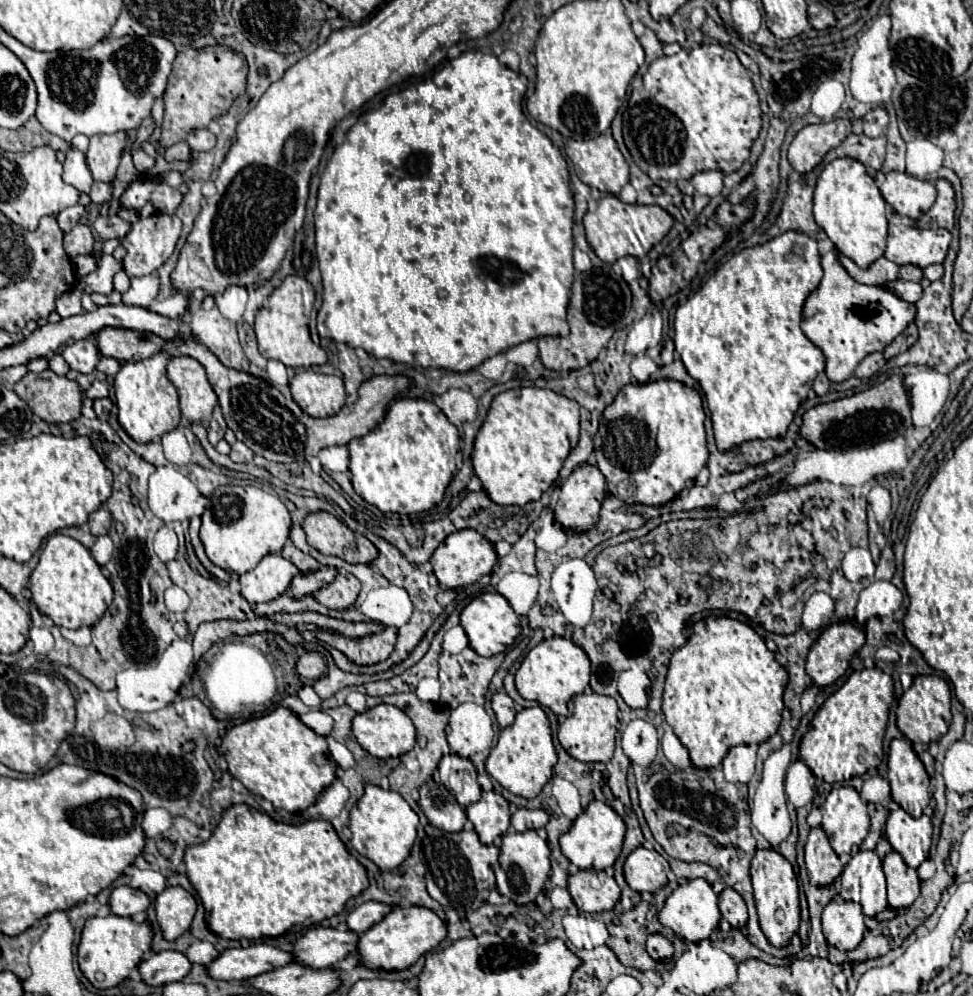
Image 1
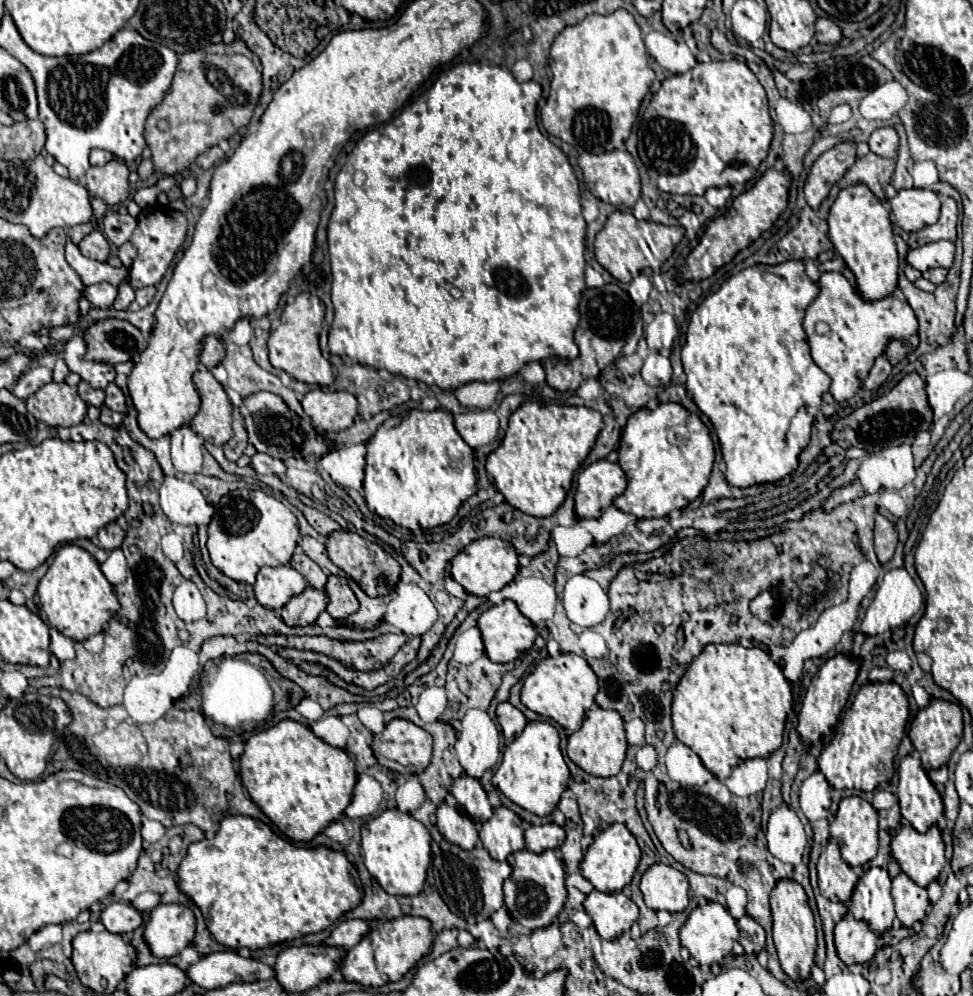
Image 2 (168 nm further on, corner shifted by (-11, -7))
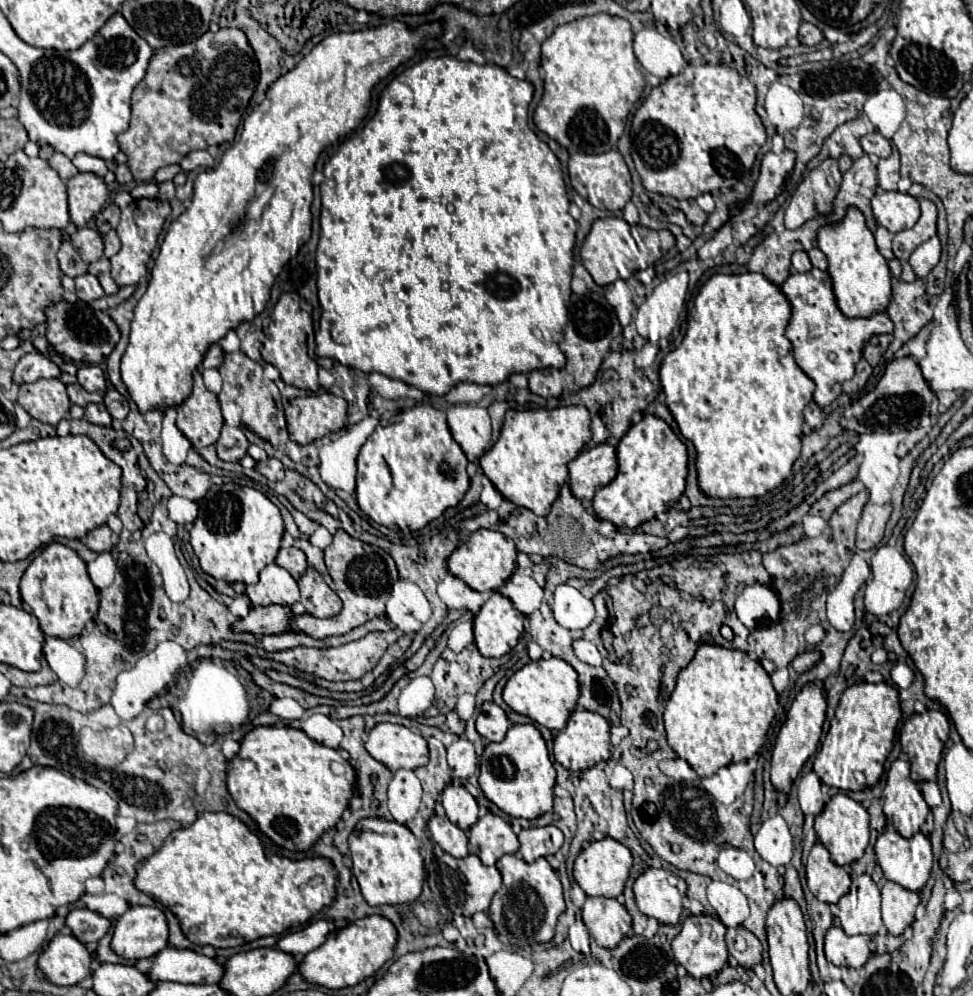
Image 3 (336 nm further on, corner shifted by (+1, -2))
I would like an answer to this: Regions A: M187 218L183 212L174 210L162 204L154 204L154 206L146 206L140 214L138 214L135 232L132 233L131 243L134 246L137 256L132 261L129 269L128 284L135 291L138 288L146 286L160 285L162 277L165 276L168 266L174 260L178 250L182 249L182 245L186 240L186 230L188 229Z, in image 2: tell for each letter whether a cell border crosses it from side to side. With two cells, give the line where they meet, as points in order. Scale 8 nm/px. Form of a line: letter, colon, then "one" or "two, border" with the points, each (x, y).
A: one

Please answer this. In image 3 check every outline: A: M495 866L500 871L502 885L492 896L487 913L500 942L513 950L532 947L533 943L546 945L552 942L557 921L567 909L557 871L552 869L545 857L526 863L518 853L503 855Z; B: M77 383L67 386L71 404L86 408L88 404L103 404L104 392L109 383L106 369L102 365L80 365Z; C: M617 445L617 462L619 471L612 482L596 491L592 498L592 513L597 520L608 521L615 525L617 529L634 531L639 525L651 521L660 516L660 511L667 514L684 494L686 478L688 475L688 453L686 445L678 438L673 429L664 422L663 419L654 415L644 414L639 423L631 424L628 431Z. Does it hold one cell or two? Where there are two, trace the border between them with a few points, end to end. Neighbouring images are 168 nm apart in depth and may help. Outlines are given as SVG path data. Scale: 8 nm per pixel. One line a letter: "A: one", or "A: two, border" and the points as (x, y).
A: one
B: two, border (77, 383), (86, 390), (100, 390), (103, 392)
C: one

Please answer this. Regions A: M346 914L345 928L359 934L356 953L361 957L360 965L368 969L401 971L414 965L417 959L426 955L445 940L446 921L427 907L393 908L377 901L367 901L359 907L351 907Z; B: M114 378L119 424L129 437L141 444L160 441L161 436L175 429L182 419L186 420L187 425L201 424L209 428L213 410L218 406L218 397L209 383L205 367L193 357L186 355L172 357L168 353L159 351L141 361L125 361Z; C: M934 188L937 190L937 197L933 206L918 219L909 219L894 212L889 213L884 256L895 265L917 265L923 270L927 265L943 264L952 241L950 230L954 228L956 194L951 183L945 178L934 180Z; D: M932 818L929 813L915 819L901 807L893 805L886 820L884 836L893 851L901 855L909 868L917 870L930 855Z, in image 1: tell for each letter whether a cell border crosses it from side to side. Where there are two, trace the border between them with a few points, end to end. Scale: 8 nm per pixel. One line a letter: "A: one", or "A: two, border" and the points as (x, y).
A: two, border (392, 908), (375, 922), (359, 934)
B: two, border (172, 357), (168, 361), (166, 374), (177, 391), (179, 410), (183, 418)
C: two, border (914, 220), (913, 225), (919, 229), (942, 227), (949, 230)
D: one

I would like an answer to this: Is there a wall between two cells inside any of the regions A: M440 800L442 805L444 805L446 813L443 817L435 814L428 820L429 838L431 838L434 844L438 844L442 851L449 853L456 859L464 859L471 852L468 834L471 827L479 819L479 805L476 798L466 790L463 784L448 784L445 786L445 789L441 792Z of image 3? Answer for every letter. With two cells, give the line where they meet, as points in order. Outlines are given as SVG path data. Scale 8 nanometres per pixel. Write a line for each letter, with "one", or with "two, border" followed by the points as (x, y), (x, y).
A: two, border (445, 815), (456, 825), (467, 834)

